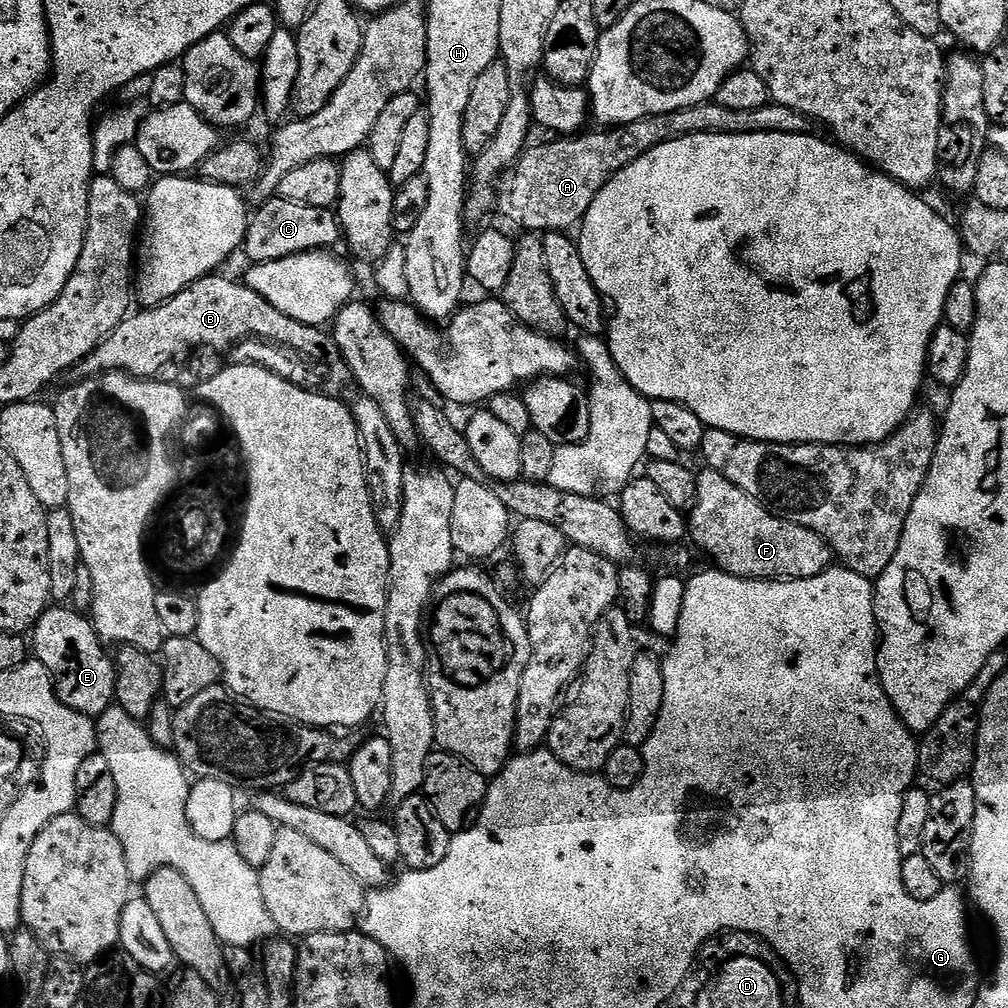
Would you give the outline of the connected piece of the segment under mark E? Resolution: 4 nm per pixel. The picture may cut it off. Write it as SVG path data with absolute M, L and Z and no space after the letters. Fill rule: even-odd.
M71 606L48 607L30 633L30 648L35 659L48 668L56 697L67 708L89 718L98 718L106 709L113 707L116 666L87 615Z

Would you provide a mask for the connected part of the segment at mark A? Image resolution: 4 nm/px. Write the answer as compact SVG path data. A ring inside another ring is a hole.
M709 102L638 118L629 124L608 126L600 130L604 132L588 130L571 138L552 138L549 144L533 143L525 147L519 160L500 177L494 192L494 204L510 223L524 228L520 230L532 234L568 232L583 221L602 186L606 186L614 174L630 166L630 162L654 150L654 146L662 146L678 136L698 134L773 132L802 136L809 131L808 127L808 117L798 114L798 110L790 110L790 106L775 102L762 106L762 110L726 110L726 106Z

